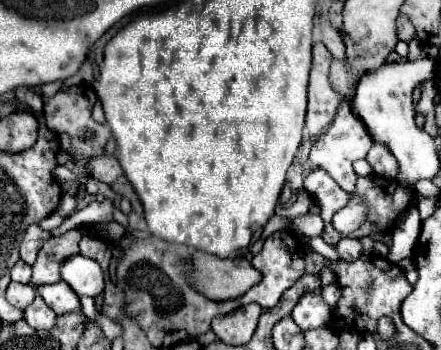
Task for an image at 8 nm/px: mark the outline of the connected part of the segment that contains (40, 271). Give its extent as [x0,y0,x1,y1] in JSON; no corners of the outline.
[31,228,83,284]

